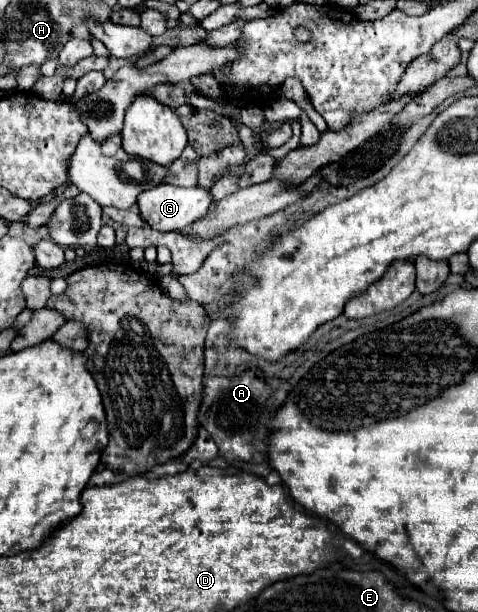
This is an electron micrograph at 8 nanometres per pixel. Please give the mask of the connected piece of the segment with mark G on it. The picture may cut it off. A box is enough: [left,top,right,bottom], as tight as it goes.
[137,183,213,231]

